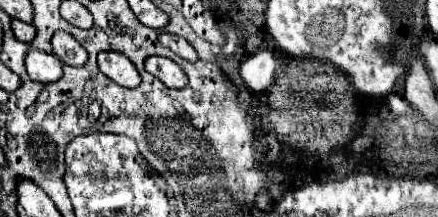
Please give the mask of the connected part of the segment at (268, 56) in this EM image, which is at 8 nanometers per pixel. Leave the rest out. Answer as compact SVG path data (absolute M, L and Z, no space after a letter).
M258 50L240 66L240 76L252 92L270 90L276 74L276 58L270 50Z

